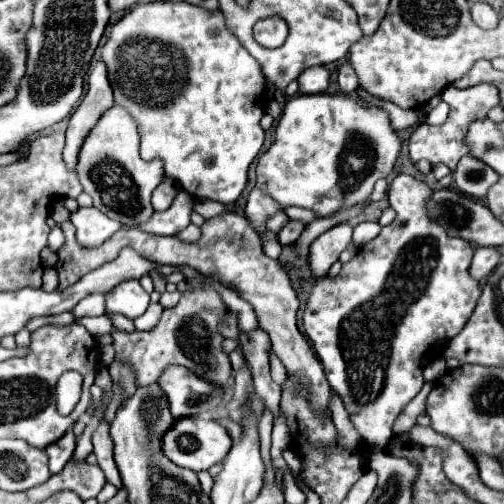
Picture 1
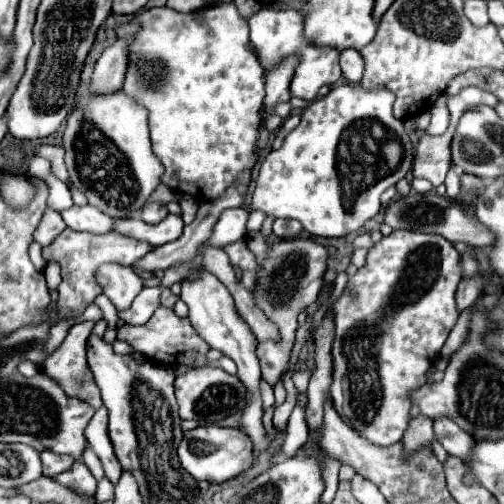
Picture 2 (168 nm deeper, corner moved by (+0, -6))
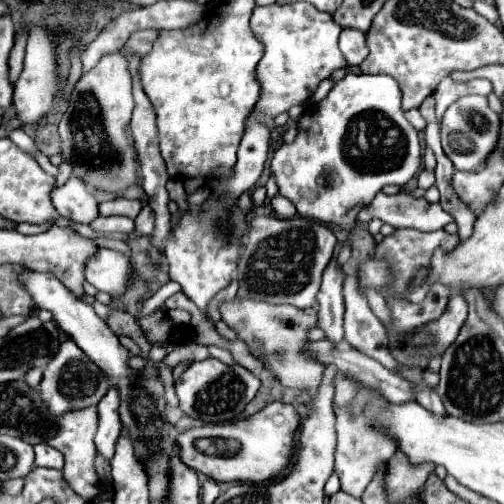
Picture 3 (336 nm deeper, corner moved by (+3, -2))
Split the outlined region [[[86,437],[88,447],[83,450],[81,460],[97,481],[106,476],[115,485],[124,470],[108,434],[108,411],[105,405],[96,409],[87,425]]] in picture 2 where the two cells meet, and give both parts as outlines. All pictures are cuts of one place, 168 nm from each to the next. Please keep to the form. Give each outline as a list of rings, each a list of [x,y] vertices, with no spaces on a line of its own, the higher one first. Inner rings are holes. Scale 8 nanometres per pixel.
[[[105,405],[96,409],[93,418],[87,425],[86,437],[90,450],[101,459],[107,479],[115,485],[124,470],[121,469],[108,434],[108,411]]]
[[[88,446],[83,450],[84,452],[81,460],[86,464],[87,468],[89,468],[89,472],[91,472],[98,481],[106,475],[102,467],[103,464],[101,463],[101,459],[90,449],[91,448]]]

